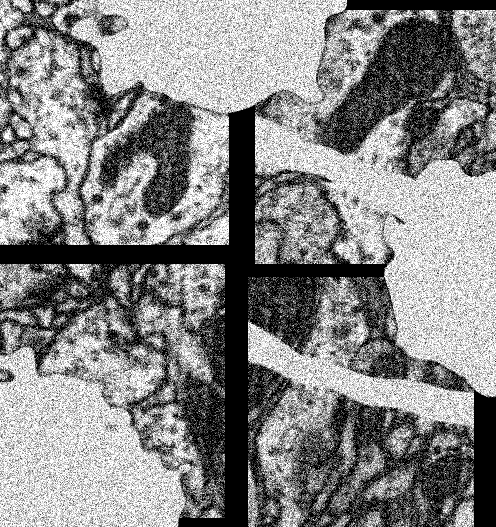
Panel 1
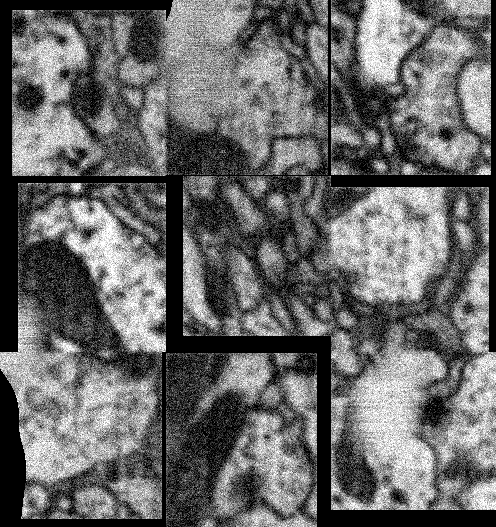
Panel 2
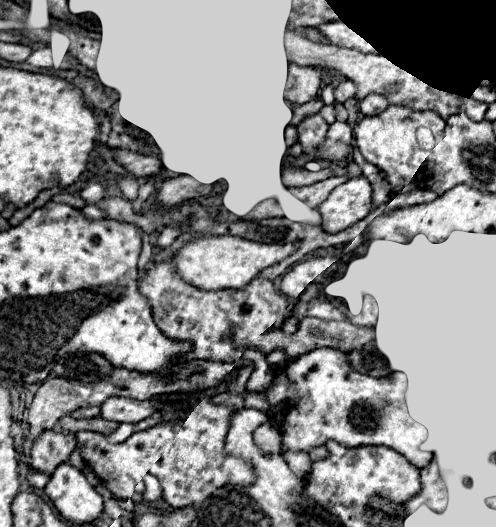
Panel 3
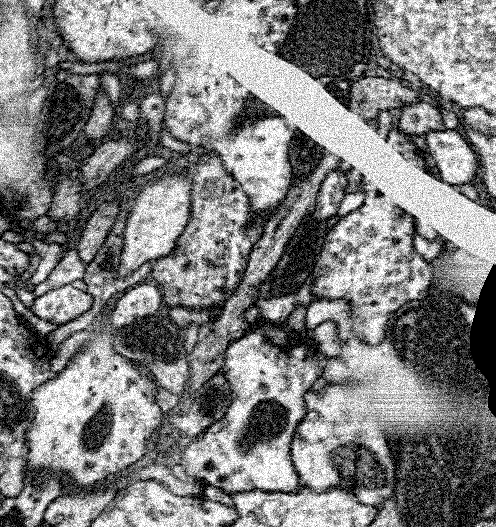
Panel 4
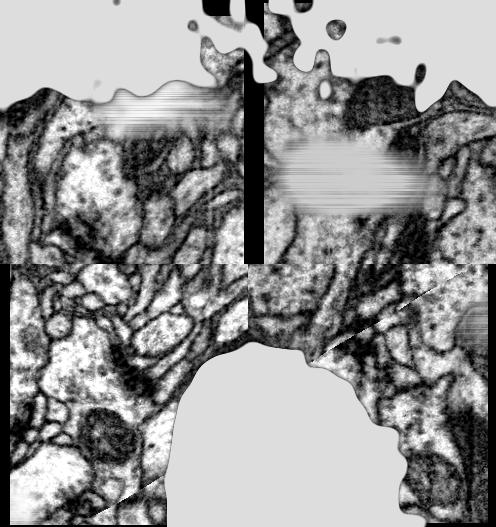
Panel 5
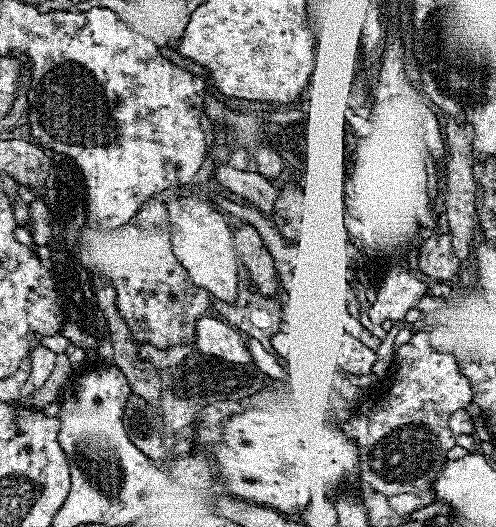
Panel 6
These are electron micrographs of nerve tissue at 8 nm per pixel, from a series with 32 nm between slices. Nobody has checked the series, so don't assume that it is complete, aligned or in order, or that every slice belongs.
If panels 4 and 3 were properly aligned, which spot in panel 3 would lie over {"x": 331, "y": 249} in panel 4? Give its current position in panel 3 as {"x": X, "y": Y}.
{"x": 168, "y": 432}

